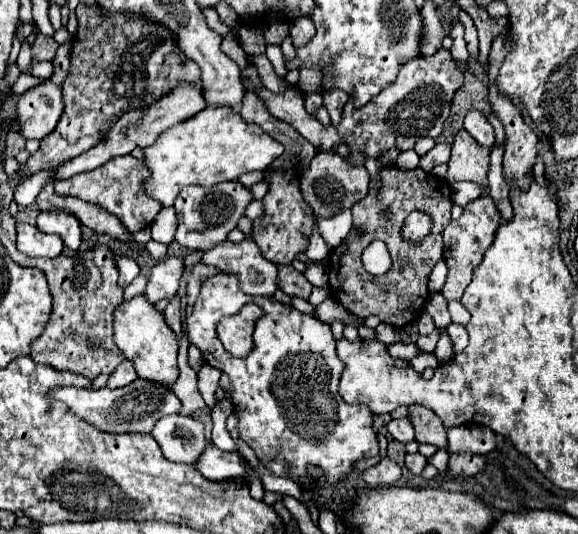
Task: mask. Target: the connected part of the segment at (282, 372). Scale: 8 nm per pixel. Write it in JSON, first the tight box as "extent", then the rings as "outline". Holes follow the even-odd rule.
{"extent":[187,274,379,486],"outline":[[[217,274],[201,286],[201,294],[195,302],[195,312],[187,318],[187,338],[191,344],[195,344],[201,350],[205,364],[209,364],[211,368],[217,368],[229,376],[229,380],[231,380],[229,392],[231,392],[235,416],[239,418],[239,424],[237,424],[239,436],[245,444],[249,444],[255,450],[259,462],[273,476],[285,476],[297,484],[301,484],[305,478],[309,486],[317,486],[317,484],[333,486],[337,482],[347,480],[347,476],[353,472],[355,462],[359,462],[361,458],[379,454],[379,442],[377,442],[377,434],[373,432],[371,410],[367,406],[347,404],[339,396],[337,388],[339,388],[339,378],[341,378],[345,364],[337,358],[335,338],[327,324],[323,324],[307,314],[301,314],[293,306],[285,306],[277,300],[247,296],[241,292],[237,276]],[[247,302],[261,306],[265,310],[265,314],[255,322],[251,352],[243,358],[235,358],[223,348],[223,344],[217,338],[215,328],[223,316],[237,314]],[[309,464],[319,466],[323,474],[319,478],[313,478],[307,472]]]}

